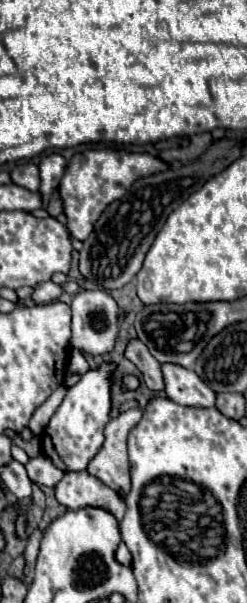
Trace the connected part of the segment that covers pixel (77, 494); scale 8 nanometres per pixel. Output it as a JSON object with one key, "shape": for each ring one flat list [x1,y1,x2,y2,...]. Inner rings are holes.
{"shape":[[85,470,65,472,65,476,55,486,55,496,65,508,75,510,85,506,101,506,109,510,117,520,121,520,125,514,123,498]]}

